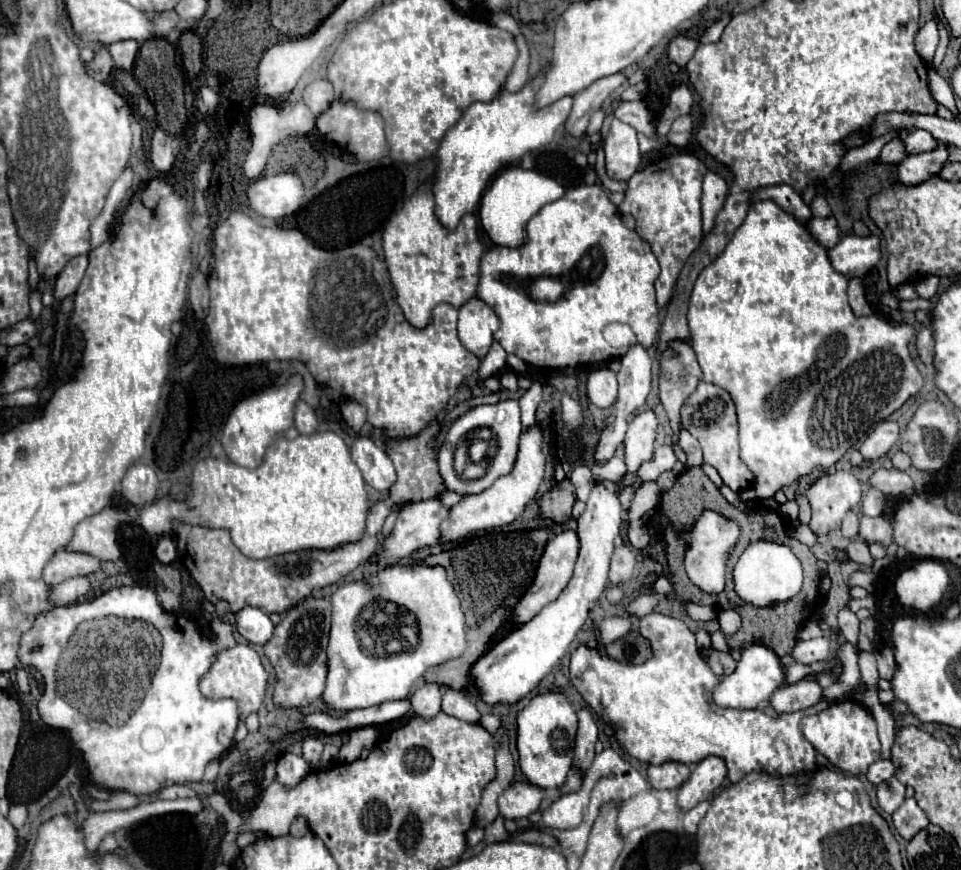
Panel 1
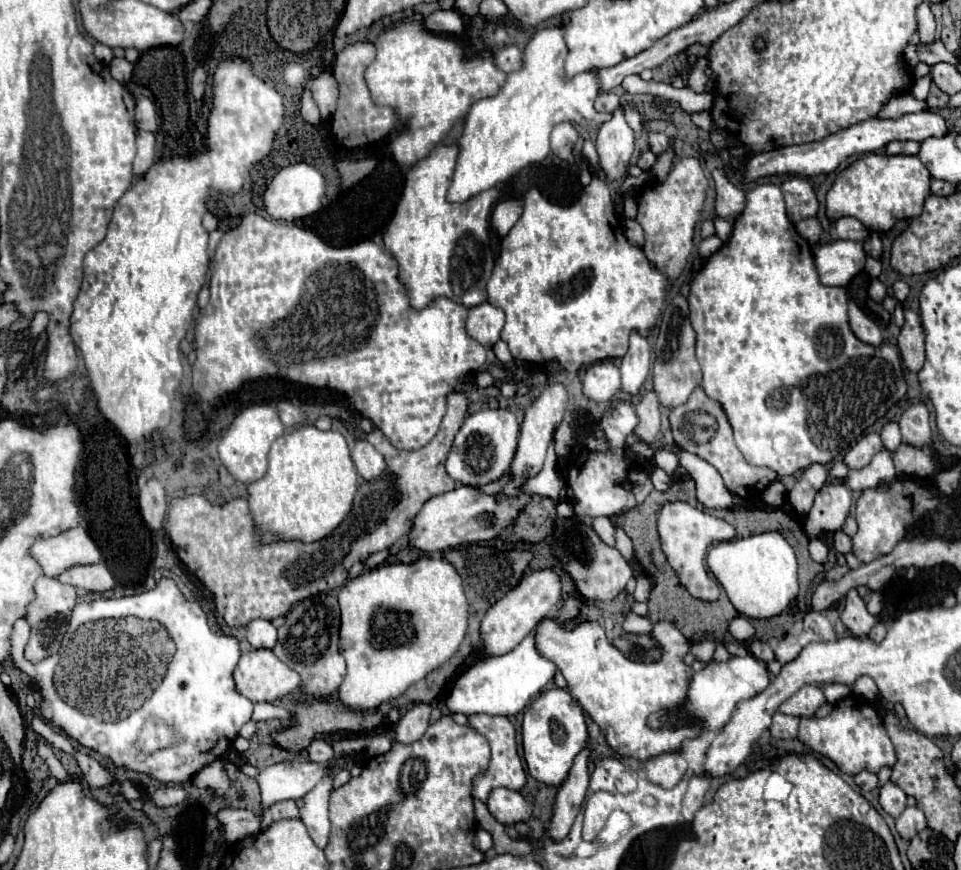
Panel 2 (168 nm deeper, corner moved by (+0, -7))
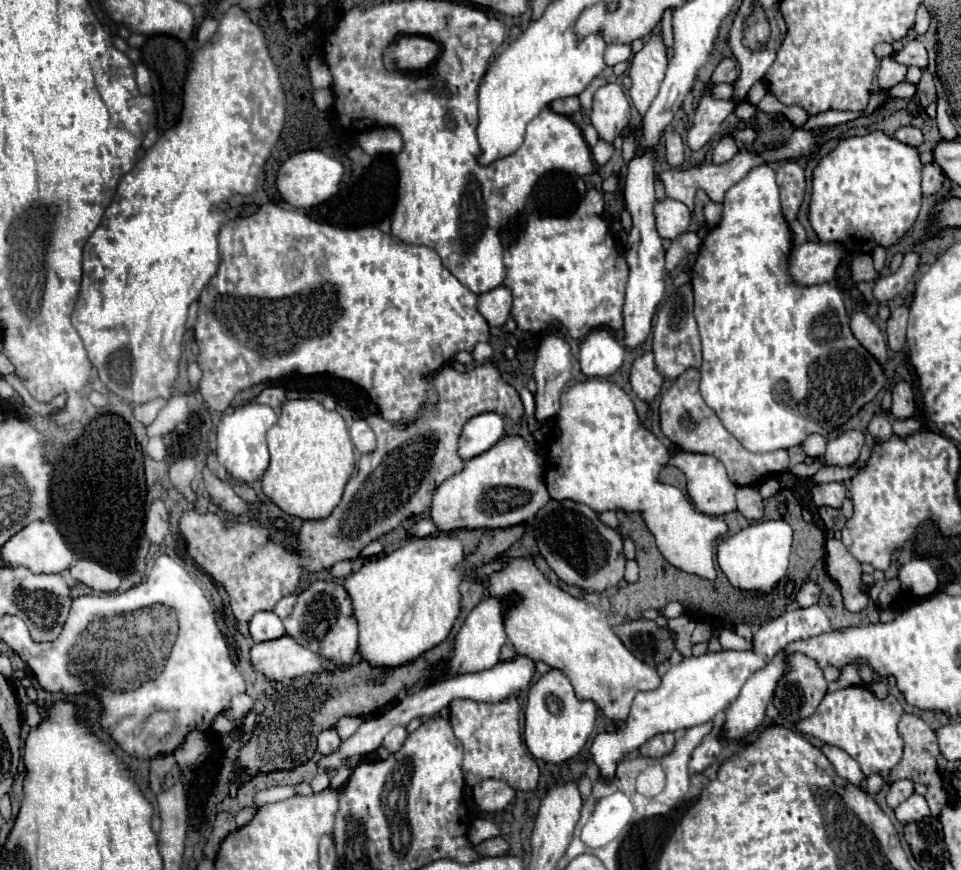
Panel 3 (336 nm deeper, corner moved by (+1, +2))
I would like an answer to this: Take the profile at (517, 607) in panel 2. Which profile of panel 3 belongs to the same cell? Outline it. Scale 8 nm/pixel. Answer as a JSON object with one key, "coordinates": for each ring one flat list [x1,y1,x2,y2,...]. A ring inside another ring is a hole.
{"coordinates":[[499,598,481,600,471,610,469,618,463,622,461,630,455,636,453,656,447,666,449,676,475,674,475,672,483,672,487,668,493,668,499,662,499,650,505,642,507,642,507,636,505,636,505,628,503,628,503,602]]}

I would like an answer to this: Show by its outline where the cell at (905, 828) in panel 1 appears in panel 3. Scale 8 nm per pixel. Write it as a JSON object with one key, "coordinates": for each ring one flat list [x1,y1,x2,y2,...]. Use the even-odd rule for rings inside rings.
{"coordinates":[[913,794,911,798,907,798,903,804,899,804,895,808,895,816,901,824,907,824,907,822,915,822,915,820,923,820,925,816,929,816,929,806,927,806,927,800,919,794]]}

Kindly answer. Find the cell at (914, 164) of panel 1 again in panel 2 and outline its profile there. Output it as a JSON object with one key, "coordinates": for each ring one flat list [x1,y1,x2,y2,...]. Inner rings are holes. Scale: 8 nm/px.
{"coordinates":[[868,153,862,159,854,161,848,169,840,171,832,189,826,195,826,213,834,221,844,215,852,215,860,219,872,231,890,231,896,219,910,219,922,211,924,199,930,195,930,173,926,165,918,157,910,155,874,155]]}

